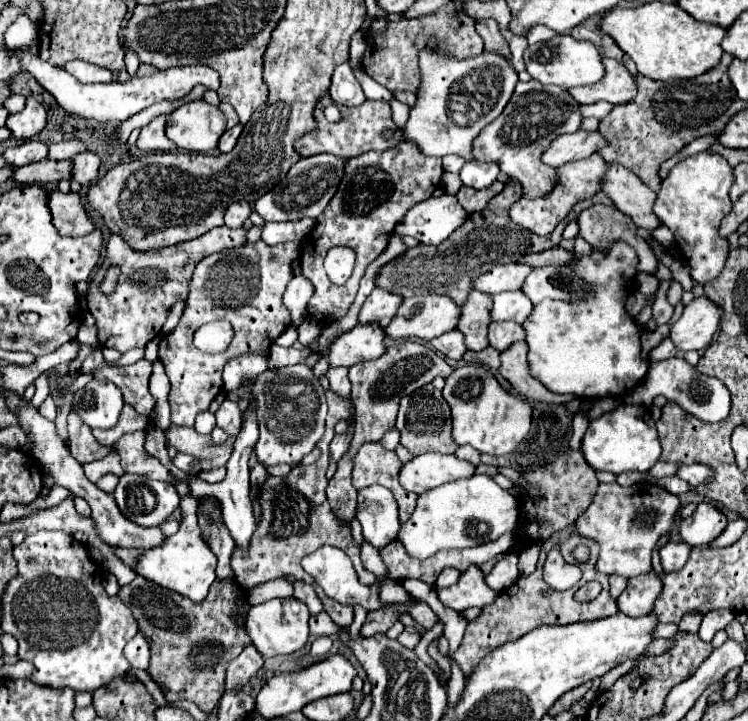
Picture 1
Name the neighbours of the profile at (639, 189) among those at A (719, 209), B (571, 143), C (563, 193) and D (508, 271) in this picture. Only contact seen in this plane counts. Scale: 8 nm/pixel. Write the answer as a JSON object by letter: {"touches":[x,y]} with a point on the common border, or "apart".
{"A":{"touches":[653,210]},"B":"apart","C":{"touches":[603,178]},"D":"apart"}

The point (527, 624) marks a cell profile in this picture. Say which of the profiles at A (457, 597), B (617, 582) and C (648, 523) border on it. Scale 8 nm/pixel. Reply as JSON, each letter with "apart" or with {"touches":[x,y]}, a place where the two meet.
{"A":{"touches":[491,602]},"B":{"touches":[608,590]},"C":{"touches":[597,554]}}

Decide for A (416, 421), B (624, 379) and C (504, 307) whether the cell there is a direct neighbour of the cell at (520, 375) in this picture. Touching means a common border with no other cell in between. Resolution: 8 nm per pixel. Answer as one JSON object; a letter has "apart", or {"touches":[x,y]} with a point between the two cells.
{"A":"apart","B":{"touches":[539,380]},"C":"apart"}

